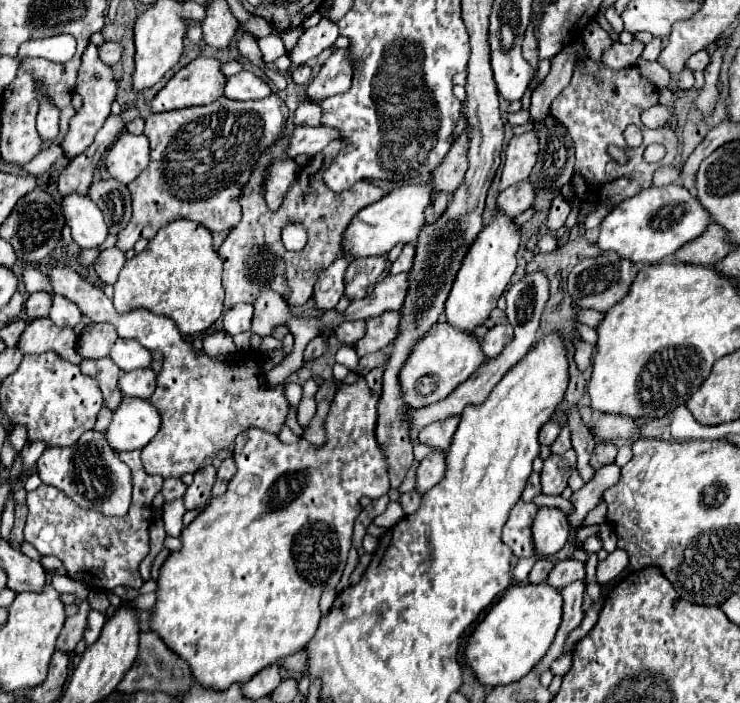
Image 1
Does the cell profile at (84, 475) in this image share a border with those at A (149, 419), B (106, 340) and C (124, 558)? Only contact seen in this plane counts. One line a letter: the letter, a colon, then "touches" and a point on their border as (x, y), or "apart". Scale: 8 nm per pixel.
A: touches (109, 444)
B: apart
C: touches (95, 508)

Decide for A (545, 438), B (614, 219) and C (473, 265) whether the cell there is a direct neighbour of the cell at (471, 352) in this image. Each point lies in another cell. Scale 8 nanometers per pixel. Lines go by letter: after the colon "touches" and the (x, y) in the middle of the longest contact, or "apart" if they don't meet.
A: apart
B: apart
C: touches (458, 329)

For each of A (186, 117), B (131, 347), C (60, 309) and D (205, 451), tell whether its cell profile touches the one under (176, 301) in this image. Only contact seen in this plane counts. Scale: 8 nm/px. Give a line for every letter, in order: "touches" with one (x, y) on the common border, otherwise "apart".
A: touches (180, 219)
B: apart
C: apart
D: touches (151, 312)

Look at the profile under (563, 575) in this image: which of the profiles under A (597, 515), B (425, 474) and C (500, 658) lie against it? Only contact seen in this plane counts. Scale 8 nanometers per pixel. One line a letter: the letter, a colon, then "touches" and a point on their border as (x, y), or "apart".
A: apart
B: apart
C: touches (552, 587)

